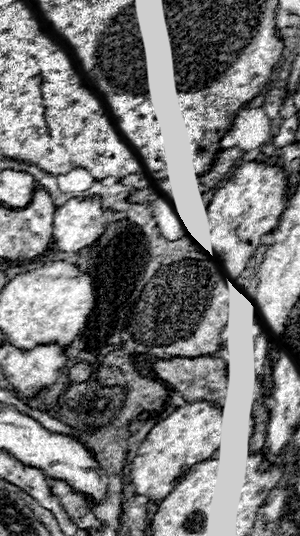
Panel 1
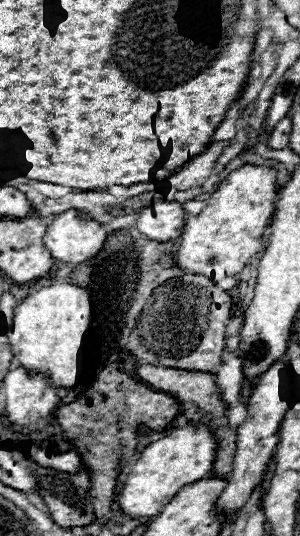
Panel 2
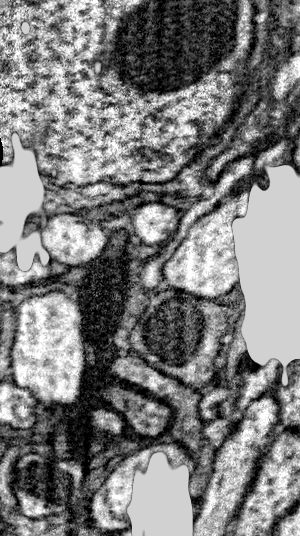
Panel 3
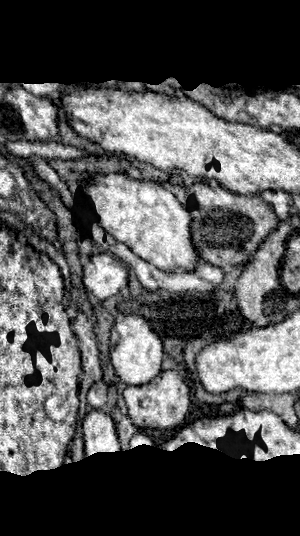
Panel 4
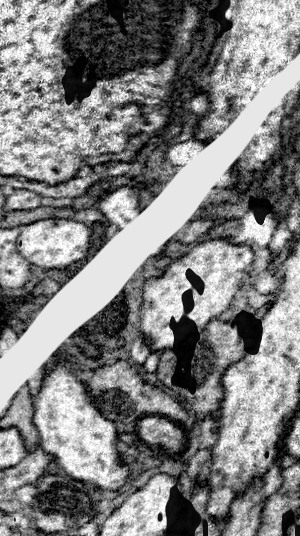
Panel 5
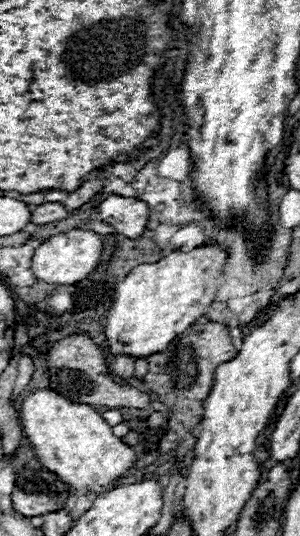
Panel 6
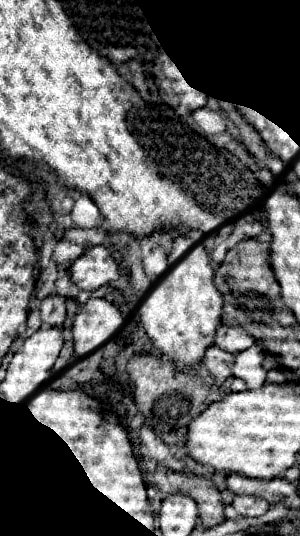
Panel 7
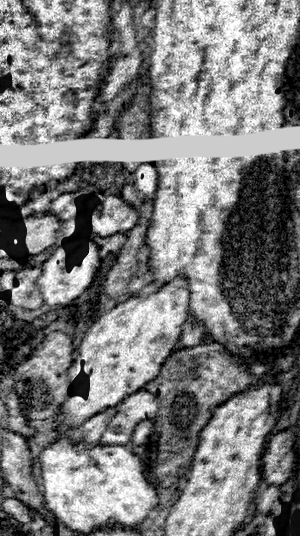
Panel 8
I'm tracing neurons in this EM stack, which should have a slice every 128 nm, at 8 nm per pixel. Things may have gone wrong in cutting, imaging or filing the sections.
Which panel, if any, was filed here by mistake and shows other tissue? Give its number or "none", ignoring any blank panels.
none

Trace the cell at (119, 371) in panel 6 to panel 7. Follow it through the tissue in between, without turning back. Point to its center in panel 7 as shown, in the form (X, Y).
(221, 363)

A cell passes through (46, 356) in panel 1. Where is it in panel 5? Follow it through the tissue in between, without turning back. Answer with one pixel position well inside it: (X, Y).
(0, 451)

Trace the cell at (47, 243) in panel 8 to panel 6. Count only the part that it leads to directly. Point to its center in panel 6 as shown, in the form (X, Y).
(2, 217)

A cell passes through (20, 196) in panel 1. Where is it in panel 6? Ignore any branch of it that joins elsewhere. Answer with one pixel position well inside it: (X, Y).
(52, 212)

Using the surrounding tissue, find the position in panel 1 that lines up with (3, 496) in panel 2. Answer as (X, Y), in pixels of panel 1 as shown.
(6, 492)

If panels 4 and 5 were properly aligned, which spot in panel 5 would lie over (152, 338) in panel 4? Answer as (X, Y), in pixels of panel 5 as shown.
(66, 255)

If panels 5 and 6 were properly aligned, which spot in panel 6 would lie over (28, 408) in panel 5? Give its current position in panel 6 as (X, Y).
(14, 396)

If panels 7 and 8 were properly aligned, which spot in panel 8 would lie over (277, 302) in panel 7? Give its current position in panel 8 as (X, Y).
(200, 408)

